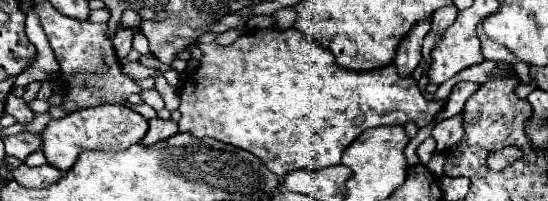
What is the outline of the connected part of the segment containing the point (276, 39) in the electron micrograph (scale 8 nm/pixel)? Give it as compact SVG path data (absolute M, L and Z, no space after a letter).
M269 27L245 33L229 47L221 47L215 41L199 47L203 51L201 67L181 89L179 131L187 131L195 137L213 137L245 149L259 157L279 179L303 167L323 169L339 165L343 151L371 127L405 125L409 121L413 121L419 129L427 127L447 103L447 99L425 99L417 81L413 77L399 77L393 63L389 67L381 67L381 71L347 71L335 63L331 51L303 39L303 35L295 29L281 31Z

